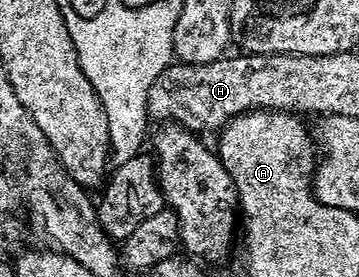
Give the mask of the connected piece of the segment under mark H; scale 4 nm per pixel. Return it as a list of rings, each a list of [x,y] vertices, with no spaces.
[[[253,53],[250,58],[222,56],[198,66],[170,64],[147,92],[146,115],[152,121],[176,124],[190,132],[217,132],[239,114],[254,108],[277,108],[280,102],[286,111],[301,116],[317,114],[313,106],[321,106],[321,102],[313,102],[317,98],[313,94],[313,70],[317,70],[313,55]]]

